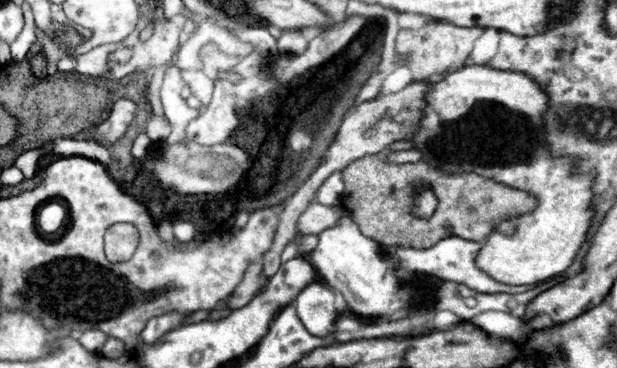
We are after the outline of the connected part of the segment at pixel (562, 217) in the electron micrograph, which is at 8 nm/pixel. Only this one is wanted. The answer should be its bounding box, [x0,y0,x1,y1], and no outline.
[412,66,594,284]

